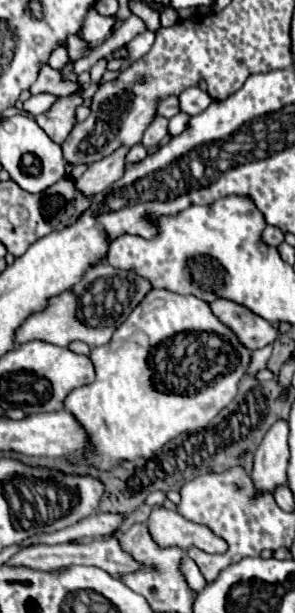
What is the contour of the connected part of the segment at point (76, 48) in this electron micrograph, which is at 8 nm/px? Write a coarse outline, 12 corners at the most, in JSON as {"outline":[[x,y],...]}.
{"outline":[[76,35],[68,37],[70,61],[88,53]]}

